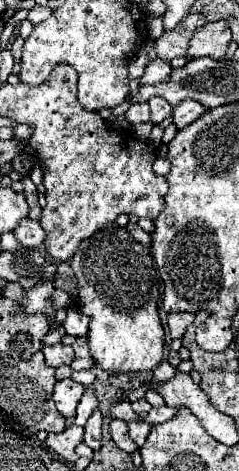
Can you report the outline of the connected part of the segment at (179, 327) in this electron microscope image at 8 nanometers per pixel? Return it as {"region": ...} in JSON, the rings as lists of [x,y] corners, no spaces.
{"region":[[[181,311],[181,313],[169,313],[167,315],[167,325],[169,325],[169,333],[171,333],[171,339],[181,339],[185,329],[193,323],[195,319],[195,313],[189,313],[189,311]]]}

